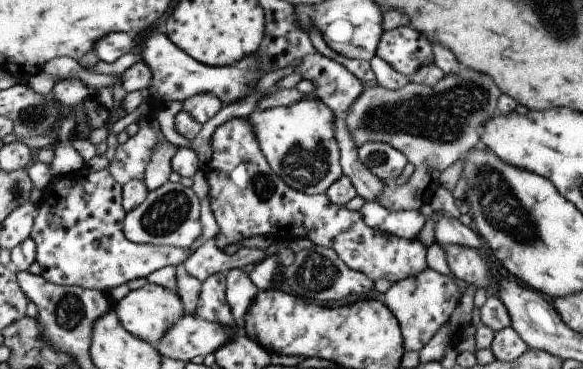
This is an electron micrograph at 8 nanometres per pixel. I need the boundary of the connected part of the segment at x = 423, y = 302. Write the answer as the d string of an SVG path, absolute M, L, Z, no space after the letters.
M425 268L414 276L392 283L382 294L381 302L395 316L405 350L419 351L447 323L461 293L451 276Z

